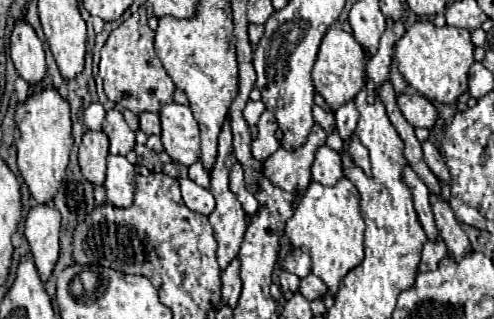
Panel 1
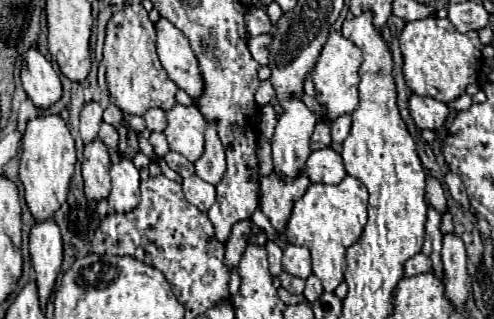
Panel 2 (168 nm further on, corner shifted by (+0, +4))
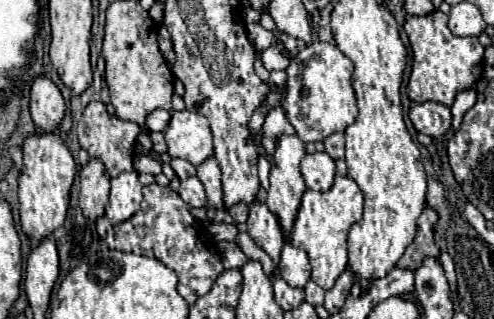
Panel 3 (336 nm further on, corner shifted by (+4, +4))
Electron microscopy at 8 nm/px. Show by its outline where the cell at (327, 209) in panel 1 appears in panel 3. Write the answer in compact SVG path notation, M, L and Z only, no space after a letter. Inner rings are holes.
M335 176L335 184L327 192L307 190L291 232L291 244L303 248L311 262L311 280L323 290L333 288L335 280L347 266L347 232L361 220L363 214L363 194L355 180L347 176Z

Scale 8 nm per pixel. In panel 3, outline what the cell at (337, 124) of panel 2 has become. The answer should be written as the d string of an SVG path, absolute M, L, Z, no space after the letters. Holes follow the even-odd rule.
M335 132L325 138L325 152L333 158L339 160L345 156L345 136L341 132Z

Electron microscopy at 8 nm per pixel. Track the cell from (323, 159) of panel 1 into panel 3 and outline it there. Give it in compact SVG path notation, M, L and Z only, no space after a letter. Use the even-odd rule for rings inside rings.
M327 152L305 154L305 158L301 160L301 174L309 190L327 192L335 178L335 162L331 160L331 156L327 156Z

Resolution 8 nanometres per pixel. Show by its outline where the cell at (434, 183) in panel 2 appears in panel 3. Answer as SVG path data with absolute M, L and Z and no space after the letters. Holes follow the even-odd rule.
M425 208L423 214L417 218L417 234L413 242L407 246L405 254L399 258L397 266L407 270L417 270L425 258L439 258L441 252L433 240L433 226L435 226L435 212Z

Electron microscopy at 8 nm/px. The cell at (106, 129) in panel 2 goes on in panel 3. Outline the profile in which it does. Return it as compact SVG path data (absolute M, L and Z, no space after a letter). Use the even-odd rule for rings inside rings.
M89 102L89 106L83 112L83 118L79 120L79 126L77 126L77 136L79 136L81 148L87 150L91 158L101 160L111 178L119 176L121 172L133 170L133 150L135 150L139 132L141 132L141 128L137 124L123 122L117 116L109 116L103 102Z

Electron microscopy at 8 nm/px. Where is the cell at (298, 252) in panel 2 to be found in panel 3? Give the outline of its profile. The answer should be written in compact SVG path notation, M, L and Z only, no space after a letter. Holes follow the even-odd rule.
M287 242L283 246L283 252L281 252L279 274L289 286L303 288L311 276L311 264L309 264L307 252L303 252L301 248L295 248Z

